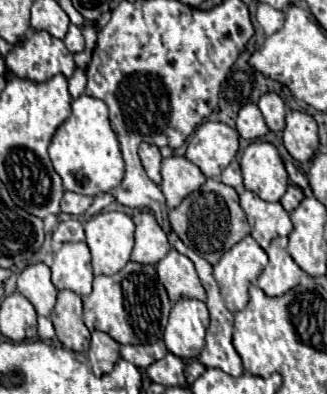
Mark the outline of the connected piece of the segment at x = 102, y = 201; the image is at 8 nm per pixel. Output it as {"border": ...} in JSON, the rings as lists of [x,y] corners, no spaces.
{"border":[[[105,193],[105,195],[99,195],[99,197],[95,197],[95,201],[93,201],[93,205],[85,211],[85,215],[97,215],[103,207],[107,207],[109,203],[113,203],[115,201],[115,197],[113,197],[113,193]]]}

